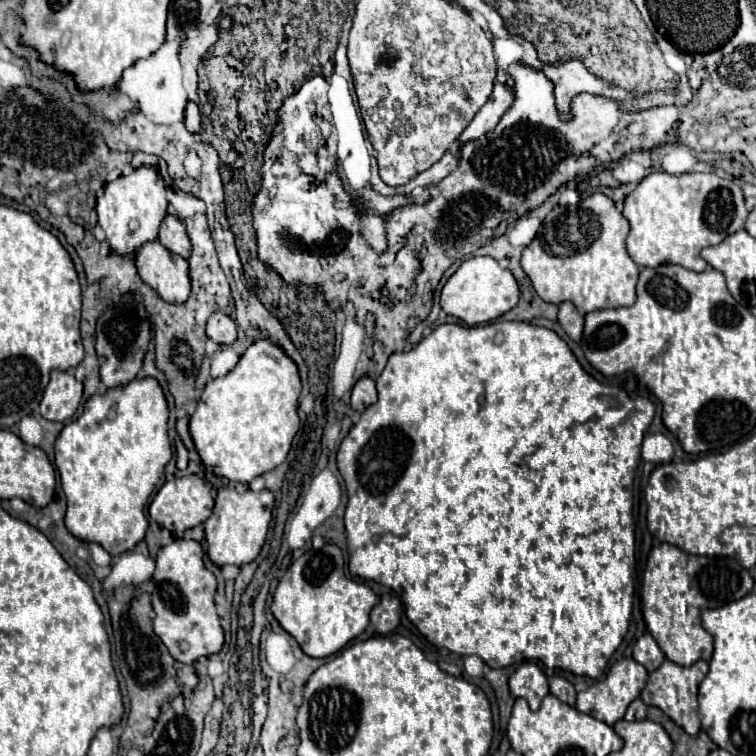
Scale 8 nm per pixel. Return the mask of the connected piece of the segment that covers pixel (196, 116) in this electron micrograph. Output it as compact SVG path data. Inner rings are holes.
M188 101L186 105L186 113L184 113L184 123L186 123L186 129L190 133L198 133L200 131L200 111L198 111L198 105L194 101Z

